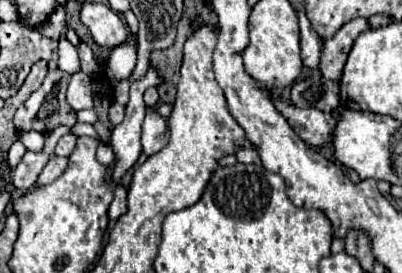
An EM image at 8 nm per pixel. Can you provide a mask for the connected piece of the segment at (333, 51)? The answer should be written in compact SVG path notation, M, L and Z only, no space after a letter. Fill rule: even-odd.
M365 17L351 19L329 41L325 41L323 53L321 53L321 65L319 65L325 79L331 79L331 81L341 79L341 71L345 67L353 41L367 29L371 29L369 19L365 19Z

